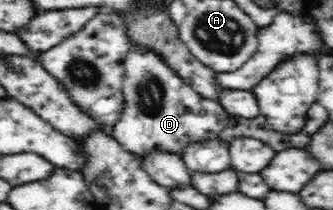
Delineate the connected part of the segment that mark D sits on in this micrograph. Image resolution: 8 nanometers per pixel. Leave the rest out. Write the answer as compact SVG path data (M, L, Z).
M131 44L123 63L124 105L111 135L127 152L140 158L157 148L161 152L181 155L181 150L191 142L219 139L221 130L227 126L227 112L217 101L203 98L185 85L182 78L165 63L165 59L161 59L161 55Z

